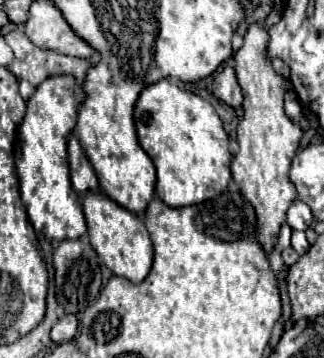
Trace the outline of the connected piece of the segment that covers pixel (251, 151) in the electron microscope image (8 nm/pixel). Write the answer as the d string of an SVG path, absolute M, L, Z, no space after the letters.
M251 24L245 36L245 44L235 56L235 72L243 88L245 114L237 126L237 140L241 148L231 160L231 174L243 198L253 204L259 226L259 244L263 246L265 254L271 254L279 238L281 224L285 222L287 208L297 198L297 190L289 180L289 166L299 148L303 130L295 126L283 110L283 78L271 68L271 62L265 58L267 40L269 34L265 26Z

